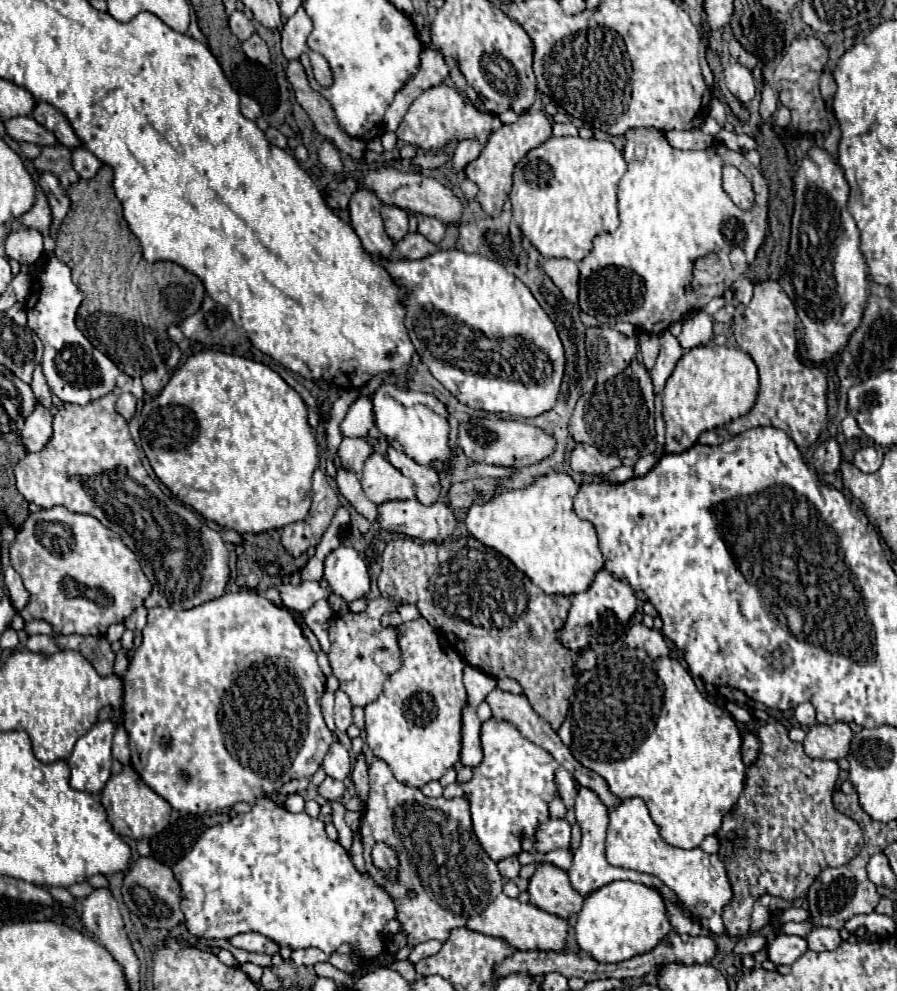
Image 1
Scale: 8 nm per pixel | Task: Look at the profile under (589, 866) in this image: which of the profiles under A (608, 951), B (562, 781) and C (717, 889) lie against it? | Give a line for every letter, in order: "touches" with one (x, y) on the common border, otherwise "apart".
A: touches (630, 880)
B: touches (576, 797)
C: touches (632, 869)

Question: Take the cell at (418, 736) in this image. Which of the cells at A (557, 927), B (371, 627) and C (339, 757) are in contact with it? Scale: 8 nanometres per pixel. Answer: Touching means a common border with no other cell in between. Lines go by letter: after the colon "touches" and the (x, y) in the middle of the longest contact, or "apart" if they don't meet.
A: touches (394, 775)
B: touches (391, 672)
C: apart

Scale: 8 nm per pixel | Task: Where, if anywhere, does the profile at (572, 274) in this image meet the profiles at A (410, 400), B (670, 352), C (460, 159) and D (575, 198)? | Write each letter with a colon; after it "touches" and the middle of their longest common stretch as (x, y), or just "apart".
A: apart
B: apart
C: apart
D: touches (564, 258)

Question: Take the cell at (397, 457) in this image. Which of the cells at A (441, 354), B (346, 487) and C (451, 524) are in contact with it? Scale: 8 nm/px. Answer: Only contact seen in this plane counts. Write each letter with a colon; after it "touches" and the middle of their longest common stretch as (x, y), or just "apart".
A: apart
B: apart
C: touches (424, 503)

